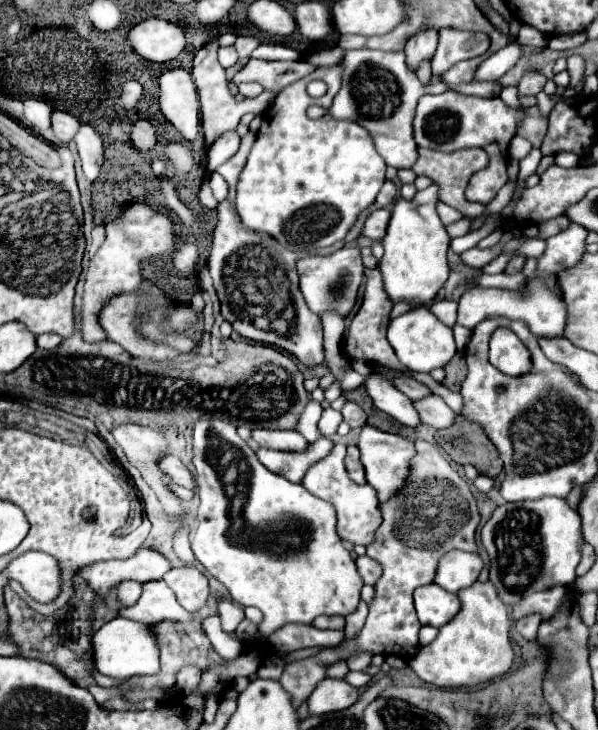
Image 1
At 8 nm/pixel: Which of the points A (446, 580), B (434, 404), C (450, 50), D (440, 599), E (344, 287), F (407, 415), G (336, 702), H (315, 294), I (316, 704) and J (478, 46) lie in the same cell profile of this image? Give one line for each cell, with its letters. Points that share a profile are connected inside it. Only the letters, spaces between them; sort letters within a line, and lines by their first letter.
A
B
C J
D
E H
F
G I

